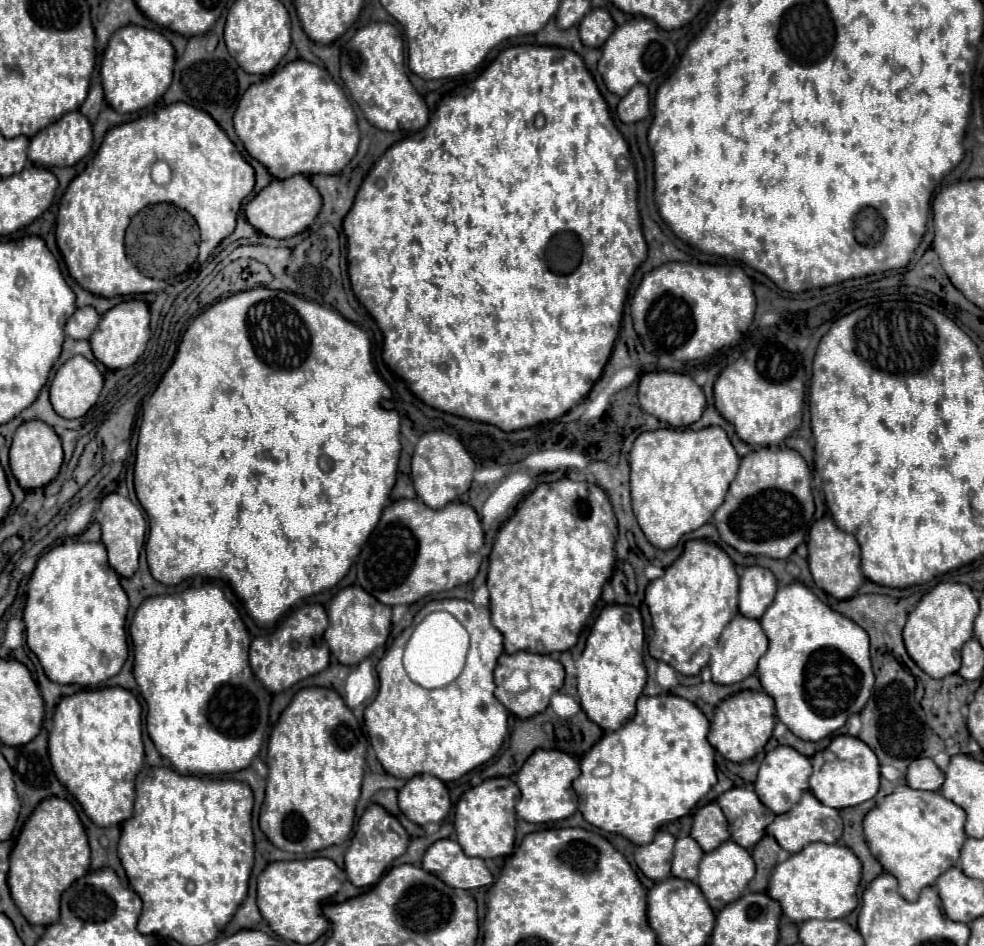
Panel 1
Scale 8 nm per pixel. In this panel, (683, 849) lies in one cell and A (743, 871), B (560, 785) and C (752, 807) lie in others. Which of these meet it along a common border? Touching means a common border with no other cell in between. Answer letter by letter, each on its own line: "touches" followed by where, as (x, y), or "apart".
A: touches (697, 867)
B: apart
C: apart

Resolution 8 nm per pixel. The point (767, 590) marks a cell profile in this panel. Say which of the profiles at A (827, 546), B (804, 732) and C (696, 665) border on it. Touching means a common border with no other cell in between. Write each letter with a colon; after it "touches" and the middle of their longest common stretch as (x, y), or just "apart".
A: apart
B: touches (771, 603)
C: touches (738, 592)

